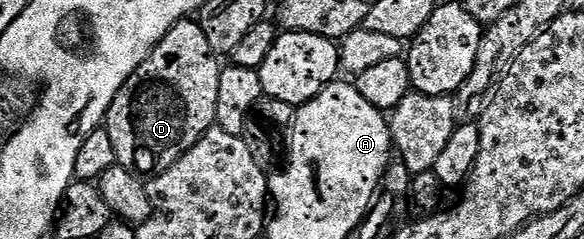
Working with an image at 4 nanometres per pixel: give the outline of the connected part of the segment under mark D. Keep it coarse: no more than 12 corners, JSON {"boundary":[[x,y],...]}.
{"boundary":[[188,18],[124,81],[117,166],[170,168],[216,124],[219,56]]}

